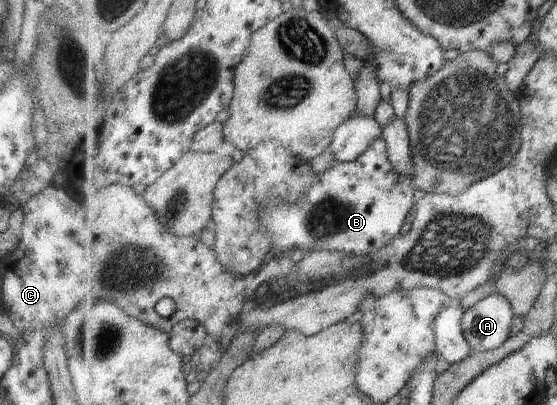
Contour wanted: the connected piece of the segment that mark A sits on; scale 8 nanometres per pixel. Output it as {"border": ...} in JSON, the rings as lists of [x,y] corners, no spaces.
{"border":[[[495,292],[463,312],[462,332],[473,351],[498,349],[511,338],[514,309]]]}

